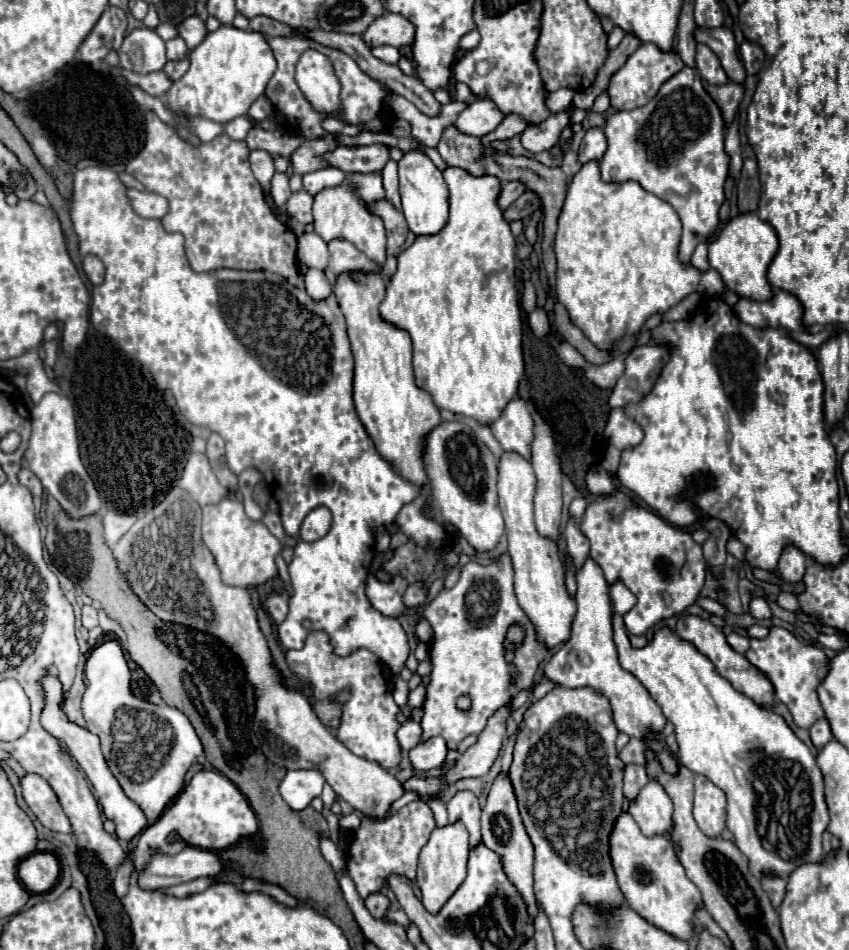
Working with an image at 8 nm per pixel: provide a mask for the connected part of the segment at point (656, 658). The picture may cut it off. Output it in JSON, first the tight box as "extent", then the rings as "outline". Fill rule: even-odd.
{"extent":[608,580,828,878],"outline":[[[622,580],[612,582],[608,586],[608,594],[614,614],[614,642],[620,654],[622,668],[634,674],[644,684],[652,700],[656,700],[656,704],[662,708],[666,720],[674,724],[676,740],[680,746],[680,762],[694,774],[704,774],[726,792],[726,824],[734,834],[736,846],[744,852],[744,856],[748,856],[752,864],[752,874],[760,878],[762,872],[780,872],[780,876],[786,878],[792,868],[804,862],[820,862],[824,858],[822,832],[828,826],[828,808],[824,802],[822,770],[808,746],[796,738],[782,716],[738,692],[726,678],[716,672],[714,664],[704,654],[700,654],[696,646],[682,640],[674,630],[664,626],[654,632],[652,640],[648,640],[644,648],[634,648],[624,624],[624,614],[634,608],[636,596],[624,586]]]}

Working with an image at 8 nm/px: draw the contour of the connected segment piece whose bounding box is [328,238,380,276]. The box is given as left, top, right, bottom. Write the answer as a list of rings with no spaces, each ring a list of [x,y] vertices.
[[[334,238],[328,242],[328,252],[330,252],[330,262],[328,268],[338,276],[342,272],[352,272],[352,270],[380,270],[378,264],[372,264],[354,244],[342,238]]]

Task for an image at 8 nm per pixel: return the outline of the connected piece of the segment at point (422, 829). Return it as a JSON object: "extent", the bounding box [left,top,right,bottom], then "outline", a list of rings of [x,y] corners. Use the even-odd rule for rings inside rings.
{"extent":[346,802,436,898],"outline":[[[410,802],[402,810],[386,814],[384,818],[362,816],[360,826],[354,830],[354,840],[350,844],[346,864],[358,894],[364,898],[368,894],[380,892],[382,886],[386,886],[390,874],[404,876],[414,884],[418,854],[422,846],[428,842],[428,836],[434,830],[434,826],[436,826],[434,814],[424,802]]]}

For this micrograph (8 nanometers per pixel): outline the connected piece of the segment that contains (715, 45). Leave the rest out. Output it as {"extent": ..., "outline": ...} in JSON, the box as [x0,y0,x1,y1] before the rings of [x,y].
{"extent":[694,26,746,82],"outline":[[[724,26],[710,28],[710,30],[708,28],[696,28],[694,38],[696,38],[696,42],[706,44],[716,52],[716,56],[722,62],[722,68],[728,72],[732,82],[744,82],[746,70],[744,70],[744,66],[736,54],[736,42],[734,42],[734,34],[730,28],[724,28]]]}

